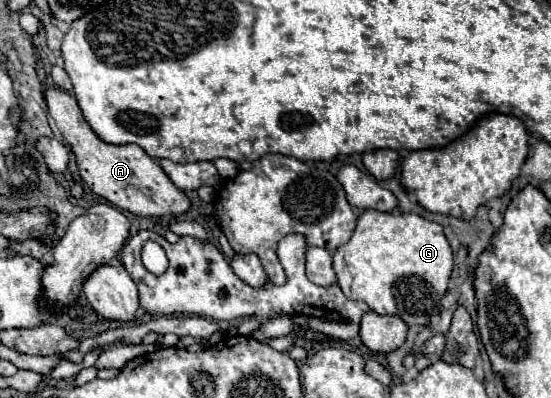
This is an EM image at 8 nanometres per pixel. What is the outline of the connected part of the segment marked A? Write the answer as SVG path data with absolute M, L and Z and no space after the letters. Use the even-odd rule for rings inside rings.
M47 86L45 90L45 100L47 100L47 110L49 116L55 120L57 128L61 130L65 142L73 150L77 158L77 166L81 172L83 182L87 186L115 204L121 210L139 214L139 216L149 216L149 218L161 218L161 216L179 216L185 214L191 208L189 198L185 196L183 190L179 190L169 176L163 172L163 168L145 154L143 148L137 144L123 144L123 146L113 146L103 142L91 126L85 122L81 108L77 106L75 98L67 92L63 92L57 86Z

